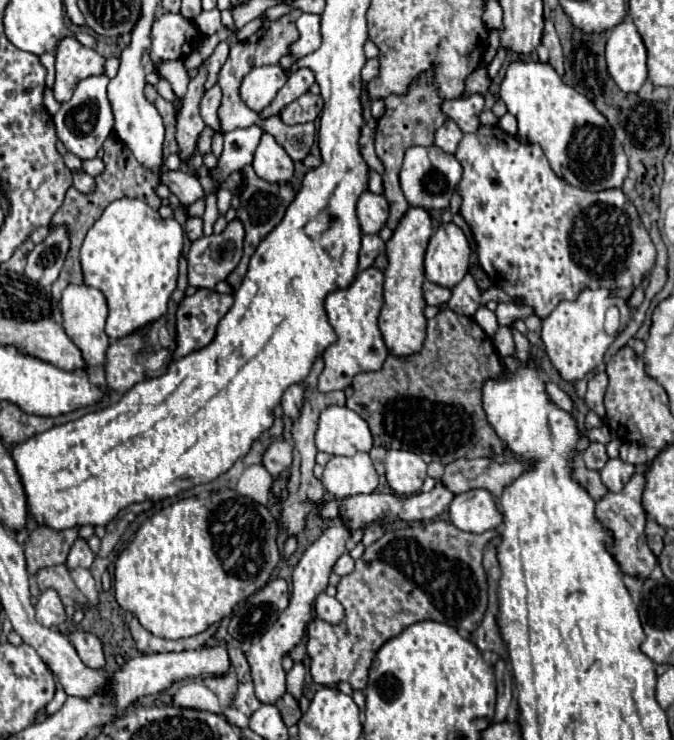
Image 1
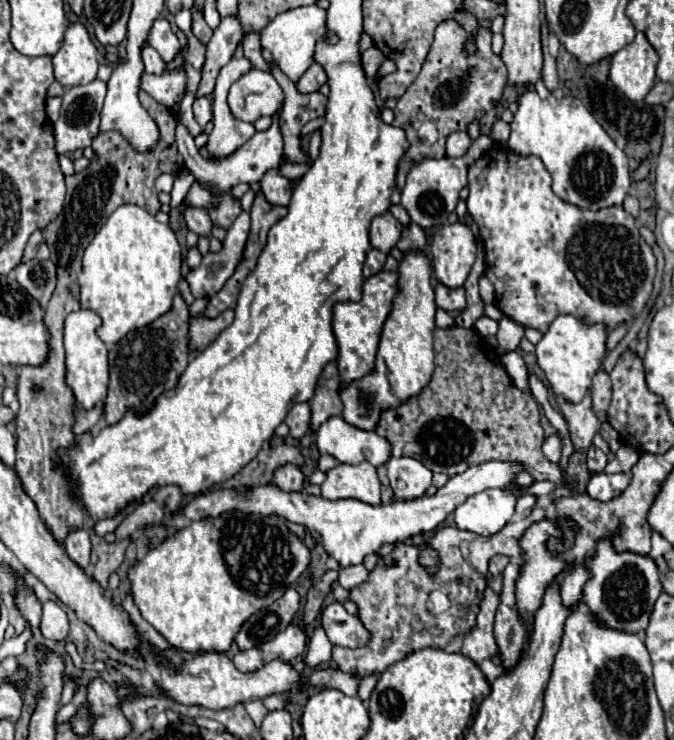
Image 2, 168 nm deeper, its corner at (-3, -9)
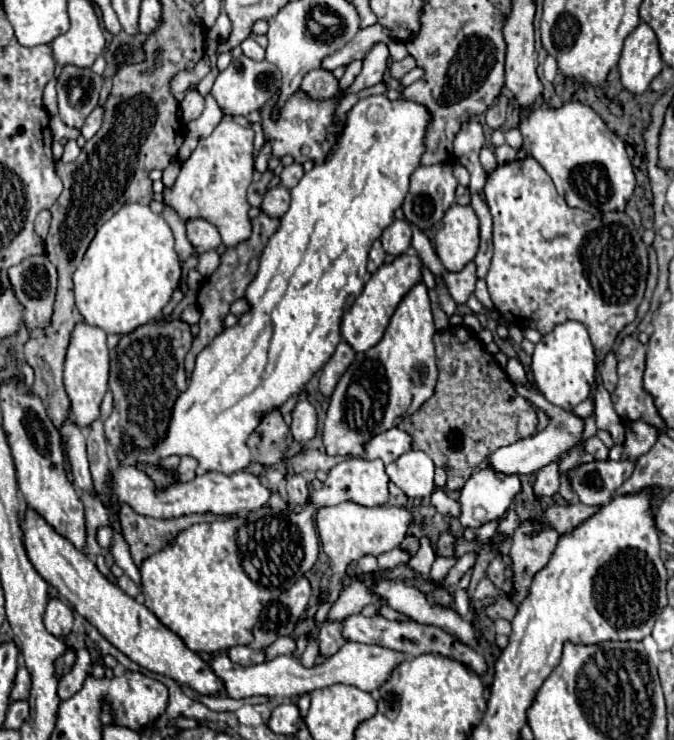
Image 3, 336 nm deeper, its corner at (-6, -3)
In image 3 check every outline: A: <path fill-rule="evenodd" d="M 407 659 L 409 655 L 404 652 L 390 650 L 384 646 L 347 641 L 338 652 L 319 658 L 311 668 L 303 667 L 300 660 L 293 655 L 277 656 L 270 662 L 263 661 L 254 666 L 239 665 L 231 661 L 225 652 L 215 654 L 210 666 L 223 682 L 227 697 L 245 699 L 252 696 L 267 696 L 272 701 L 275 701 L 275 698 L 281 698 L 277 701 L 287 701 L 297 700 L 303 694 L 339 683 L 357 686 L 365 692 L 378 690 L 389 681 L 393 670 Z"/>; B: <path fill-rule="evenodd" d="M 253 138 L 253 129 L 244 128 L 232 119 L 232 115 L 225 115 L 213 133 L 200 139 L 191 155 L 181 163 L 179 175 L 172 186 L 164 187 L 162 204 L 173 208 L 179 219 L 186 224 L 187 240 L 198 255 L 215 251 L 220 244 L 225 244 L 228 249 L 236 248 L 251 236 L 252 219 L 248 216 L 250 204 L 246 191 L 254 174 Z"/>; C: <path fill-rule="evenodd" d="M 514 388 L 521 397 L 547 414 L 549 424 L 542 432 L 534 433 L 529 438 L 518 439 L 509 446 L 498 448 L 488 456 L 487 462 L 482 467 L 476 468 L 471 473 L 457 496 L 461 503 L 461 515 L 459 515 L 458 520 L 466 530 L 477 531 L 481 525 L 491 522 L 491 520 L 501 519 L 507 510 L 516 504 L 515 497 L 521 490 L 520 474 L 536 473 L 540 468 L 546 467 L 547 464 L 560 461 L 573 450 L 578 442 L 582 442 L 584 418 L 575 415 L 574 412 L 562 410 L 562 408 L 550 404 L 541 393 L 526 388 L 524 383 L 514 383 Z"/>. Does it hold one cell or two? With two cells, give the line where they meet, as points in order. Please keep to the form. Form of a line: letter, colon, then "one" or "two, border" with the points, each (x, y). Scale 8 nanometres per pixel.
A: one
B: two, border (186, 224), (191, 219), (199, 217), (206, 219), (218, 231), (222, 243)
C: two, border (487, 462), (497, 471), (514, 472), (518, 475)

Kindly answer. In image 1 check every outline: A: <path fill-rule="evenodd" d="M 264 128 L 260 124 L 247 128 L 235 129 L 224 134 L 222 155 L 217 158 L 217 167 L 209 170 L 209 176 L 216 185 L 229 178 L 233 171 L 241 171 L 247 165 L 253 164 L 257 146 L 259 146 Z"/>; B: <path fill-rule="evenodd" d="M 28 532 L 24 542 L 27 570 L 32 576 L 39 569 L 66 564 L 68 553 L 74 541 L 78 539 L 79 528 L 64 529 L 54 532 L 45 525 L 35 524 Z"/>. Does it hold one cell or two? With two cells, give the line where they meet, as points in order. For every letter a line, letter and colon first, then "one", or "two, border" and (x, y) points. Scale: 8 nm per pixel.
A: one
B: one

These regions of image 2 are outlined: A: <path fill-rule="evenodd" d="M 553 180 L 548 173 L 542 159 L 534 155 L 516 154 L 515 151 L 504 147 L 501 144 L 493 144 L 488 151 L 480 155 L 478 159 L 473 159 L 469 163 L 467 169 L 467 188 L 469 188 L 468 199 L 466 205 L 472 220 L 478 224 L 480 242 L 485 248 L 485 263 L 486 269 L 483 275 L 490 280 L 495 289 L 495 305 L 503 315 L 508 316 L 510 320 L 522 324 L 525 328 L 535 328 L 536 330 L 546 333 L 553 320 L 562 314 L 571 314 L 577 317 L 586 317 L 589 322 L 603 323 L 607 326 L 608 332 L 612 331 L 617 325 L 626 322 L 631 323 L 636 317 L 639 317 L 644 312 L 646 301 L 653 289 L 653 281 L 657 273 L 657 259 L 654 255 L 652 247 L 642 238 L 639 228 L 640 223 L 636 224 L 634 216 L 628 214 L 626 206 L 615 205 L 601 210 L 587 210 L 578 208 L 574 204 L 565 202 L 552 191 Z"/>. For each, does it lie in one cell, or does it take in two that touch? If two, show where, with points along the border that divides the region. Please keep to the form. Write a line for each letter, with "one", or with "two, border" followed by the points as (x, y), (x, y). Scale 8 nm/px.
A: one

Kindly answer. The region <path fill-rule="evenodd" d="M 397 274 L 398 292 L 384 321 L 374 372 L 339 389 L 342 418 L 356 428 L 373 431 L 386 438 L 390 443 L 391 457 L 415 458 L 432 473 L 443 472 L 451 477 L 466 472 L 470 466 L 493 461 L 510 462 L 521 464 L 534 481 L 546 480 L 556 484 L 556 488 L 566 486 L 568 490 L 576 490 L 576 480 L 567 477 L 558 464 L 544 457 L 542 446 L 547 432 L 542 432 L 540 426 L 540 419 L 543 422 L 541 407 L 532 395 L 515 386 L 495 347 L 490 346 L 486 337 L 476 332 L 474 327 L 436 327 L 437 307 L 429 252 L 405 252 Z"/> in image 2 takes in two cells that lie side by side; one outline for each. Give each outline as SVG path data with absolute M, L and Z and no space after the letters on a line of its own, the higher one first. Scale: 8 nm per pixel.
M424 250L405 252L402 261L399 262L397 274L398 292L395 295L391 312L384 321L374 372L364 376L364 378L360 378L360 380L356 380L356 382L352 382L350 386L344 389L339 389L343 405L342 418L361 430L373 431L376 424L378 424L382 410L399 406L400 403L405 402L408 398L416 396L428 385L434 372L433 333L436 329L434 319L437 307L435 303L435 287L433 287L431 281L433 279L433 269L429 252Z
M458 325L447 328L436 327L433 333L433 350L435 352L434 372L431 376L430 382L428 382L428 385L426 385L426 387L423 388L422 391L420 391L416 396L408 398L408 400L405 402L400 403L399 406L382 410L378 424L376 424L373 430L373 432L376 432L378 436L382 436L382 438L386 438L386 440L388 440L391 447L391 457L415 458L418 460L418 462L422 462L426 468L429 468L432 473L443 472L444 474L448 474L450 477L457 476L457 474L462 474L462 472L466 472L470 466L484 464L486 462L499 461L517 463L521 464L523 470L526 470L528 474L531 474L534 481L546 480L548 482L552 482L552 484L556 484L556 488L566 486L568 490L576 490L576 480L567 477L567 475L562 472L558 464L550 462L548 459L546 459L546 457L544 457L544 453L542 453L542 446L547 432L542 432L542 426L540 426L540 419L543 422L543 416L542 412L540 411L541 407L539 407L539 403L534 400L532 395L525 394L522 392L522 390L519 390L519 388L515 386L512 378L510 378L510 375L508 375L508 372L506 372L506 369L504 369L504 365L502 365L501 357L499 354L497 354L495 347L488 344L486 337L481 336L478 332L476 332L474 327L464 328Z

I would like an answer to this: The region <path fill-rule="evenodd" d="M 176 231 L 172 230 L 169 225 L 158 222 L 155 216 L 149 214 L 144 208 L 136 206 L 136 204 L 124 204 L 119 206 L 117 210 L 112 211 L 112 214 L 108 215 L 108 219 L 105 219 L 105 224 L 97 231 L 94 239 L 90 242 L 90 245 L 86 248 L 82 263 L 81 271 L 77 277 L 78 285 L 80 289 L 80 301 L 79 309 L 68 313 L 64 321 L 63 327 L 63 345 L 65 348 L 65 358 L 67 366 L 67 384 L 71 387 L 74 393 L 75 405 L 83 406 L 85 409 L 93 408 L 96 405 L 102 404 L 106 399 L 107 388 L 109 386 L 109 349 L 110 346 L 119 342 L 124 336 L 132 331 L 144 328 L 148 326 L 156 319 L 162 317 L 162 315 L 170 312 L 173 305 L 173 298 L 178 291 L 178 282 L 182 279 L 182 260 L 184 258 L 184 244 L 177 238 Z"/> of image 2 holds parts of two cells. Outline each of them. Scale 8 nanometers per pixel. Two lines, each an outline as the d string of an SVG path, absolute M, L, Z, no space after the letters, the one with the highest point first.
M124 204L108 215L105 224L86 248L77 277L80 289L79 307L92 310L100 316L102 326L97 334L105 345L114 345L127 334L148 326L172 309L174 295L179 292L178 282L183 277L180 268L185 252L184 244L175 232L169 225L158 222L144 208L136 204Z
M79 307L68 313L63 327L63 345L67 366L67 384L74 393L75 405L85 409L102 404L109 386L109 349L97 334L102 326L100 316L92 310Z

